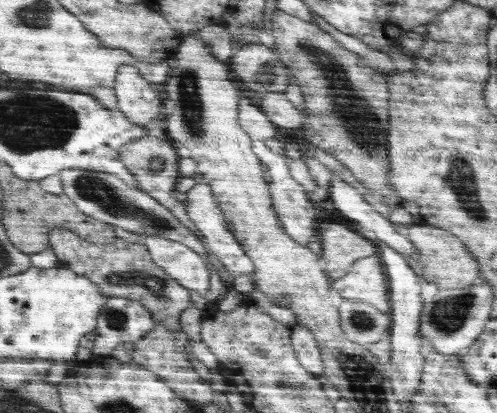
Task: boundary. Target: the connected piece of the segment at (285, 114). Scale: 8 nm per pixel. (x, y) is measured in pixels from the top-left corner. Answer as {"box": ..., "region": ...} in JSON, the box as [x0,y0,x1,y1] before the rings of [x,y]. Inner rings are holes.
{"box":[260,92,303,129],"region":[[[267,92],[260,98],[260,108],[276,126],[293,129],[302,126],[303,113],[287,100],[284,93]]]}

